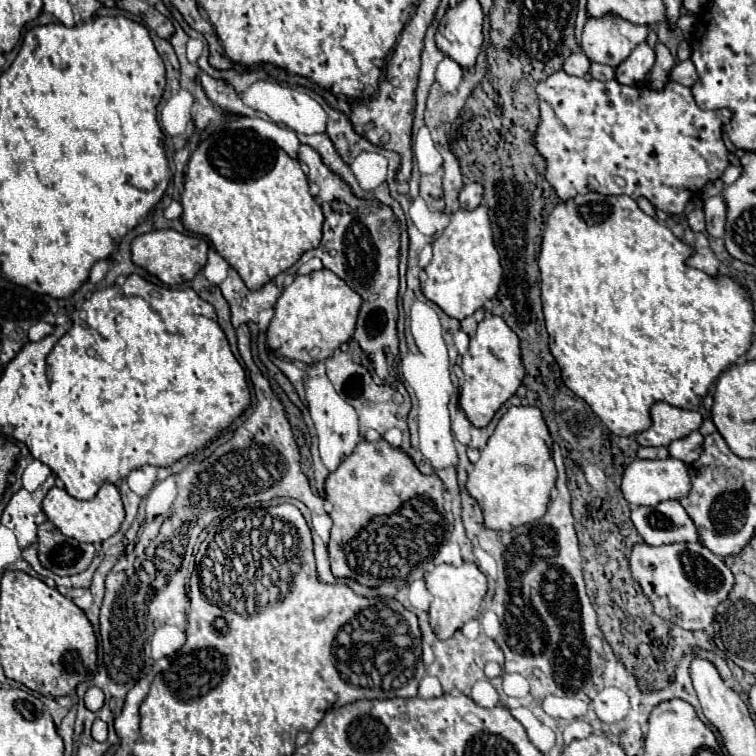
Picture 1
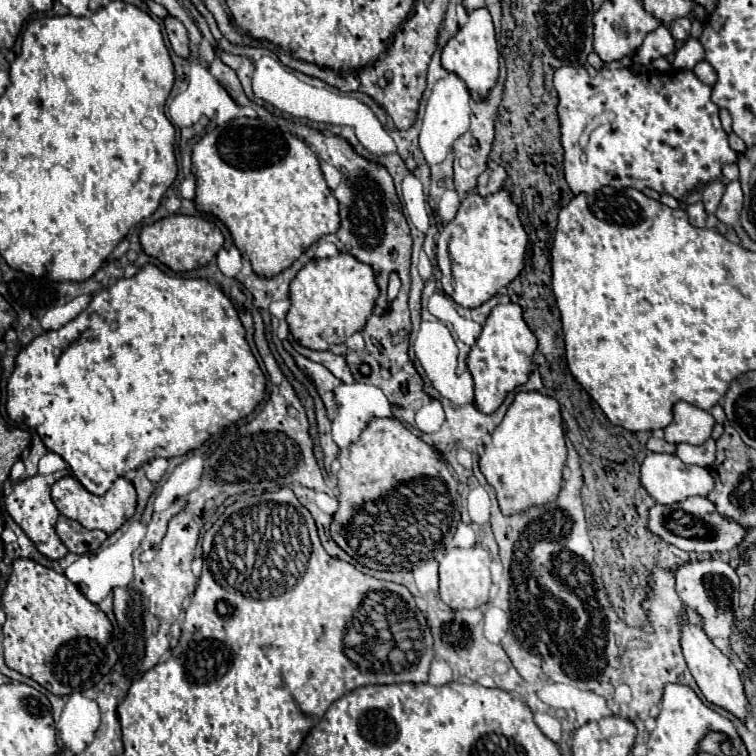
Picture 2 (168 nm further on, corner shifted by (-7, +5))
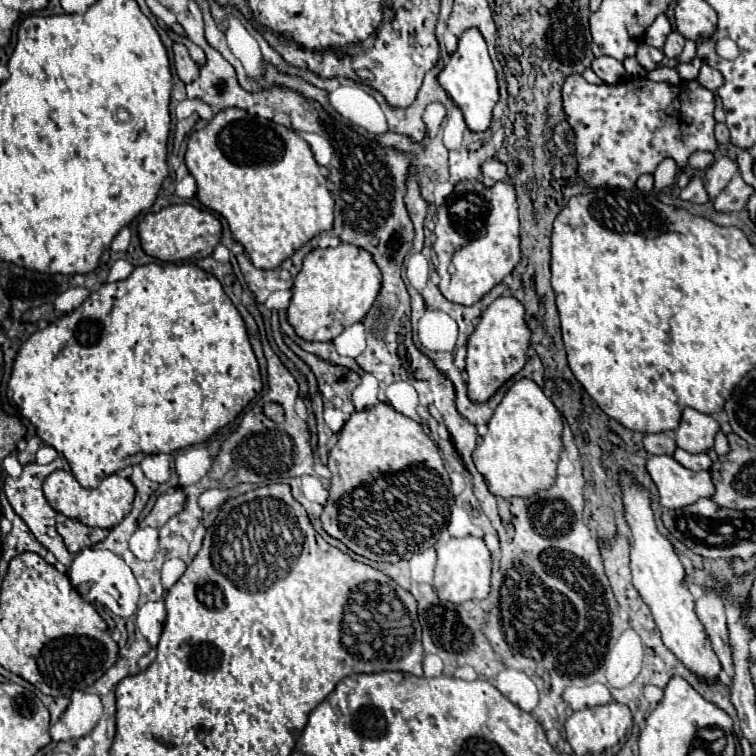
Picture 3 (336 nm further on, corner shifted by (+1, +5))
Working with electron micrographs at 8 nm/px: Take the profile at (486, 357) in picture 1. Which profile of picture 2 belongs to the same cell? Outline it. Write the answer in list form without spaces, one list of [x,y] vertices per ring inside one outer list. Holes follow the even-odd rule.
[[[516,303],[496,305],[484,323],[482,335],[478,337],[468,355],[468,369],[474,377],[474,391],[476,391],[474,401],[482,413],[494,413],[502,405],[508,391],[528,381],[534,351],[536,351],[536,337],[528,329],[520,305]]]

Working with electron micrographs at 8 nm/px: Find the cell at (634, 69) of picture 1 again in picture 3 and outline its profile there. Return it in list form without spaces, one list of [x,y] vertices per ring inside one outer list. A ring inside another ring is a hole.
[[[660,15],[660,17],[656,17],[656,21],[646,29],[644,41],[646,41],[648,45],[656,47],[656,49],[662,49],[670,31],[672,31],[672,23],[670,23],[664,15]]]

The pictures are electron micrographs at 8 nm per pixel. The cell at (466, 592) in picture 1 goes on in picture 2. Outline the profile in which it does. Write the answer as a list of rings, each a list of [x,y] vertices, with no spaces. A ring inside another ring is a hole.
[[[474,545],[470,549],[460,549],[454,547],[446,551],[440,559],[440,599],[448,603],[454,611],[460,609],[482,609],[488,603],[490,597],[490,587],[492,587],[492,577],[490,577],[490,553]]]

